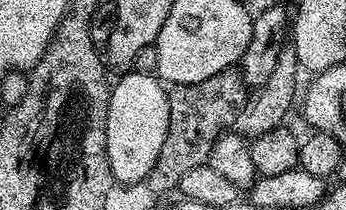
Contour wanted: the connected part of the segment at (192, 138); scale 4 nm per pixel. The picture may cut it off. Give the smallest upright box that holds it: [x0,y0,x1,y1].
[148,69,248,193]

